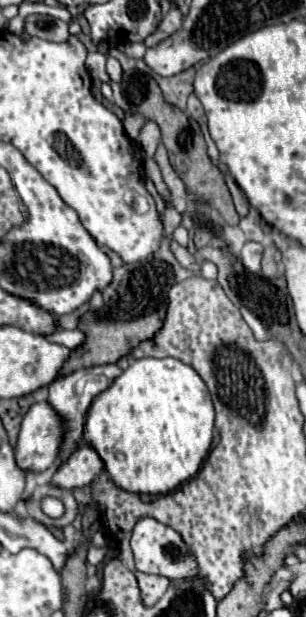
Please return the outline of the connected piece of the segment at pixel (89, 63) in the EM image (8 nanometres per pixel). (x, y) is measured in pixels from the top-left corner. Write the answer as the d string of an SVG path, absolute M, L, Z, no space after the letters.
M90 53L86 59L86 67L94 79L110 83L110 79L106 75L106 57L102 53Z

